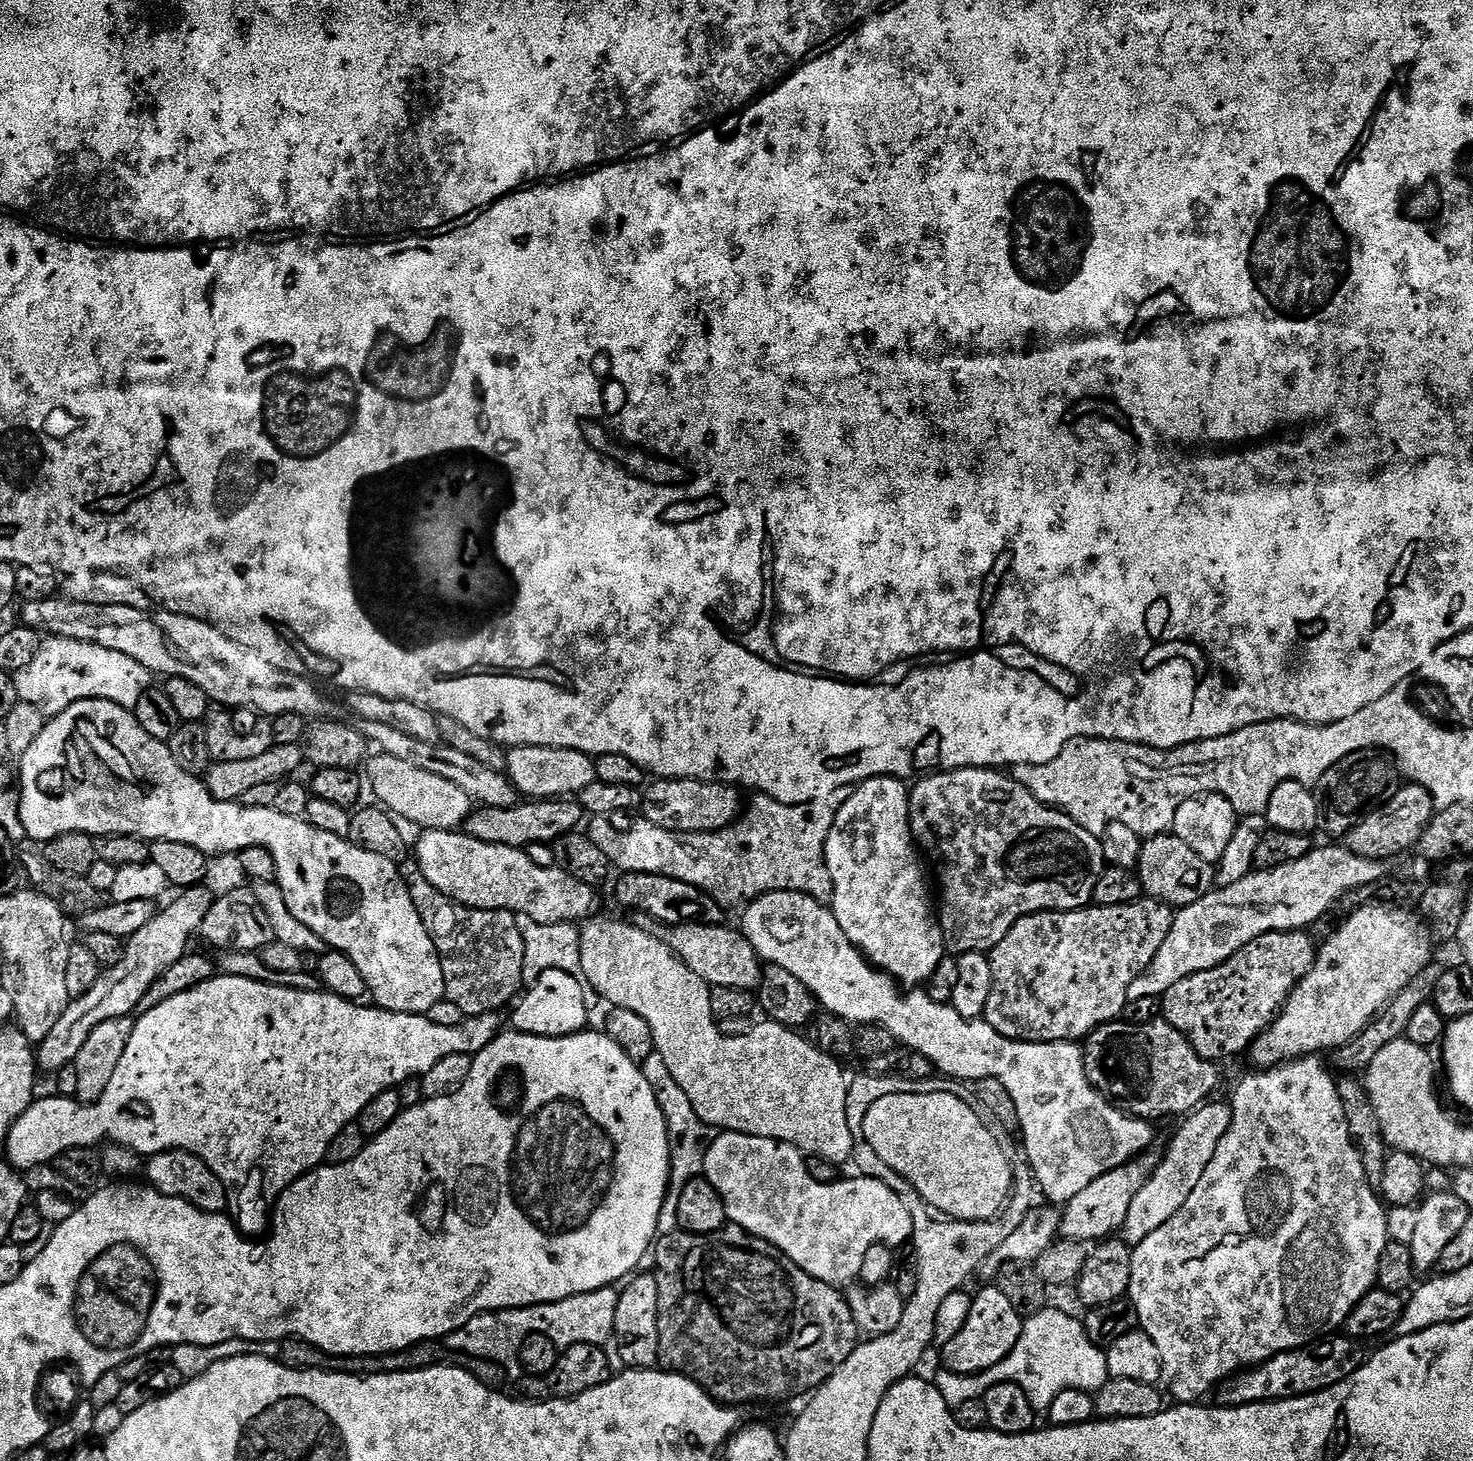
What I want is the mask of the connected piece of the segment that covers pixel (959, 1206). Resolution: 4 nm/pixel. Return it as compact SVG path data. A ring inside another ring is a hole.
M952 1093L897 1094L880 1101L868 1114L867 1135L863 1143L881 1162L901 1175L919 1194L929 1209L941 1212L949 1221L995 1220L1005 1209L1012 1193L1013 1161L1008 1160L996 1136L976 1118L972 1140L964 1136L966 1105Z

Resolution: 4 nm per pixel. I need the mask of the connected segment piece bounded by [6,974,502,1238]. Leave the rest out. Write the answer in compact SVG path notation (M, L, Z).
M216 974L211 980L202 982L201 985L194 989L186 990L184 993L178 994L176 997L170 998L168 1001L162 1002L161 1005L155 1006L145 1017L137 1019L132 1026L132 1033L130 1038L126 1042L126 1051L122 1054L122 1058L118 1061L118 1067L114 1070L114 1078L110 1078L110 1086L106 1086L106 1090L100 1097L98 1097L95 1102L90 1104L81 1104L79 1100L71 1096L59 1096L57 1094L51 1094L45 1098L45 1100L40 1100L41 1098L33 1099L32 1105L26 1110L26 1114L22 1114L22 1118L18 1118L18 1122L14 1122L14 1126L10 1130L8 1135L8 1146L6 1149L6 1160L7 1163L11 1164L13 1168L17 1170L27 1170L38 1166L39 1164L52 1164L58 1158L58 1154L62 1154L66 1150L71 1148L91 1148L95 1149L97 1146L103 1145L107 1142L112 1146L119 1146L121 1148L131 1148L137 1156L141 1158L147 1158L149 1156L157 1156L159 1152L174 1152L182 1151L189 1152L191 1156L197 1156L202 1163L211 1170L214 1175L222 1182L222 1186L226 1190L228 1195L228 1206L227 1211L230 1213L231 1219L234 1221L237 1229L245 1237L256 1238L259 1232L267 1233L270 1228L270 1213L275 1209L276 1202L279 1200L282 1193L287 1190L294 1182L299 1178L299 1176L305 1176L307 1172L311 1172L313 1168L319 1168L325 1163L328 1151L330 1150L330 1142L334 1142L336 1135L340 1133L341 1130L346 1127L346 1125L353 1123L359 1117L360 1111L366 1106L366 1102L370 1102L370 1098L378 1098L378 1094L383 1092L391 1092L399 1088L400 1085L406 1084L408 1080L414 1080L417 1078L423 1078L424 1075L429 1072L434 1066L438 1066L438 1062L442 1062L442 1058L450 1058L450 1054L466 1054L467 1056L473 1057L477 1052L482 1051L486 1046L490 1046L490 1042L494 1042L497 1036L501 1035L502 1027L500 1028L500 1018L502 1018L500 1012L487 1012L481 1016L469 1016L462 1021L458 1026L454 1027L444 1027L438 1026L438 1022L430 1022L427 1015L417 1014L414 1012L387 1012L384 1008L377 1008L375 1006L369 1006L369 1008L363 1008L365 1005L360 1002L353 1002L350 1000L343 1000L342 997L336 996L333 992L327 990L319 990L320 992L303 992L300 988L292 988L293 986L266 986L262 982L254 982L253 980L247 980L246 978L234 978L233 976L225 976L223 974Z

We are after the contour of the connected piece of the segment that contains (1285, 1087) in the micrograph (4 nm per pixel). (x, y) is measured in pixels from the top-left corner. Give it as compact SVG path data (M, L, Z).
M1319 1055L1302 1056L1298 1060L1278 1064L1275 1068L1256 1070L1253 1071L1253 1076L1246 1077L1237 1086L1236 1093L1230 1099L1232 1121L1228 1132L1218 1142L1218 1150L1214 1150L1214 1158L1210 1158L1206 1174L1202 1174L1198 1186L1194 1186L1190 1198L1186 1198L1186 1206L1182 1206L1182 1210L1178 1210L1178 1214L1174 1214L1174 1218L1170 1218L1166 1226L1158 1226L1158 1230L1154 1230L1150 1238L1142 1238L1142 1242L1132 1248L1127 1299L1136 1311L1139 1331L1146 1333L1150 1342L1154 1342L1154 1346L1158 1348L1160 1379L1167 1395L1171 1399L1173 1396L1177 1405L1203 1401L1200 1399L1208 1391L1209 1395L1237 1372L1256 1368L1283 1352L1309 1347L1317 1340L1343 1329L1350 1310L1358 1306L1367 1292L1377 1287L1378 1262L1390 1242L1390 1216L1389 1213L1384 1213L1386 1208L1377 1189L1366 1178L1356 1141L1352 1138L1350 1126L1346 1126L1346 1112L1336 1089L1337 1081L1332 1080L1333 1073L1326 1064L1324 1069L1320 1059Z

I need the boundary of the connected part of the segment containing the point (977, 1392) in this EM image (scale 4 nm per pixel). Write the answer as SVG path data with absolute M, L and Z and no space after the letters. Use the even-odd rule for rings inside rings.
M1045 1306L1040 1312L1027 1317L1024 1329L1018 1338L1018 1346L998 1366L973 1376L959 1376L947 1370L940 1370L934 1377L936 1389L950 1406L979 1400L995 1384L1016 1384L1026 1390L1037 1413L1047 1413L1050 1402L1058 1398L1064 1390L1082 1390L1096 1393L1110 1379L1108 1374L1108 1354L1086 1334L1083 1323L1052 1306Z

